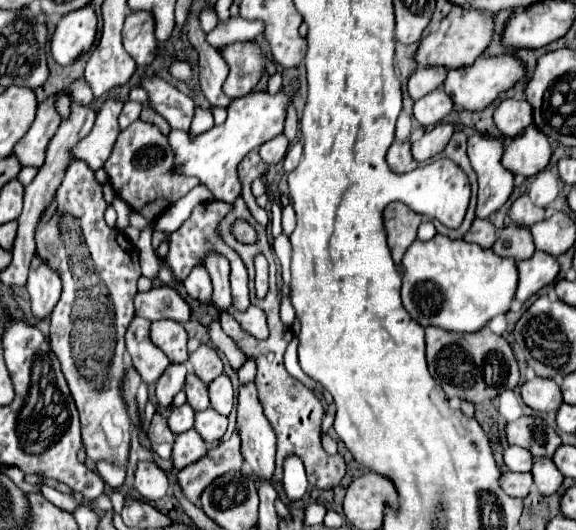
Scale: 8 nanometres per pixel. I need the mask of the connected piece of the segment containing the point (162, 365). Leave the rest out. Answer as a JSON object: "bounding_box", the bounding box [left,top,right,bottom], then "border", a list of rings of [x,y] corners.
{"bounding_box":[126,316,170,384],"border":[[[138,316],[128,326],[126,350],[146,384],[154,384],[162,376],[162,370],[166,370],[170,364],[166,354],[150,340],[150,322]]]}

